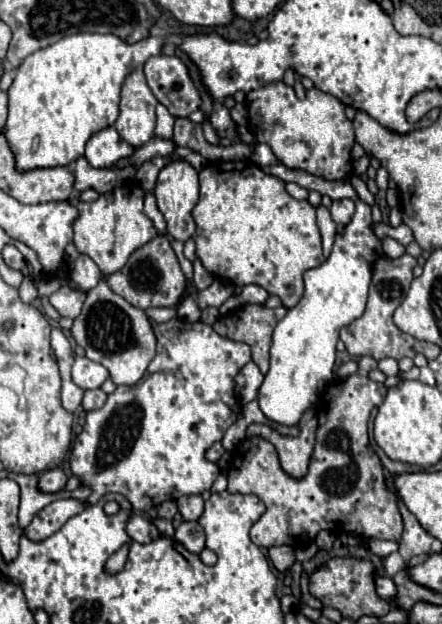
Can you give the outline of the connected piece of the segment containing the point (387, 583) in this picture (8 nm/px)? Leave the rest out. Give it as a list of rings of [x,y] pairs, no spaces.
[[[375,573],[375,587],[377,587],[379,597],[383,597],[383,599],[391,599],[391,597],[395,597],[395,593],[397,593],[393,579],[387,577],[387,575],[377,575],[377,573]]]

